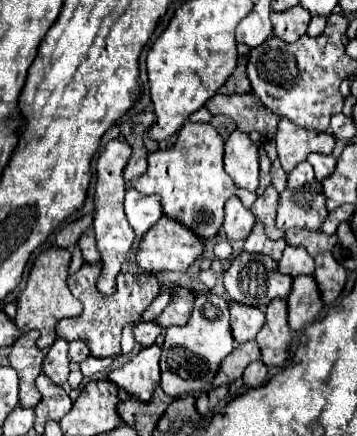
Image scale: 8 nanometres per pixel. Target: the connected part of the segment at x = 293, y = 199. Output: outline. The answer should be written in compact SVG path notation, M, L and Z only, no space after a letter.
M314 180L312 184L292 192L280 192L278 200L278 214L276 214L276 228L306 228L306 230L320 230L322 222L326 220L326 198L322 192L322 184Z

